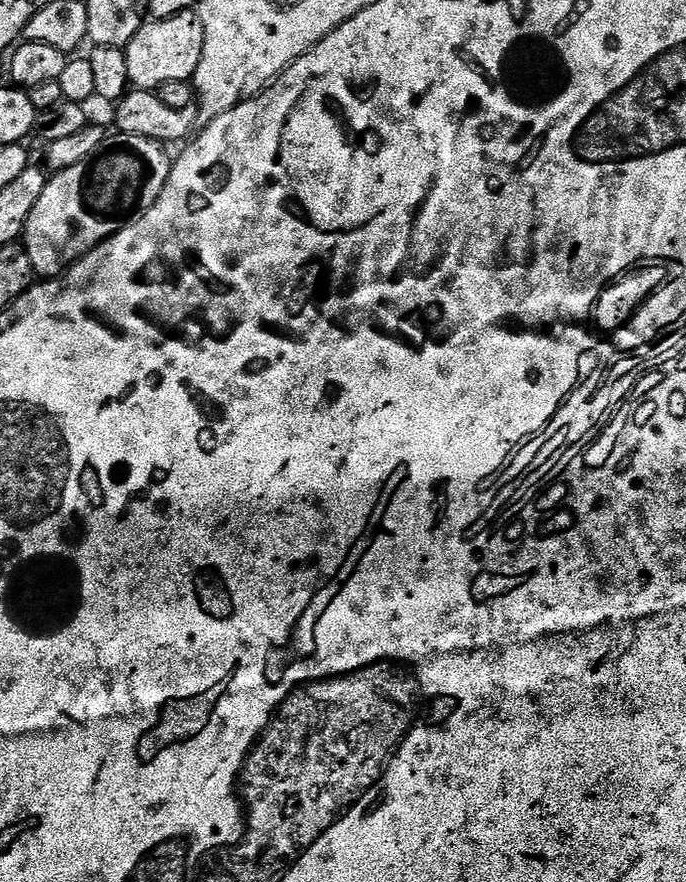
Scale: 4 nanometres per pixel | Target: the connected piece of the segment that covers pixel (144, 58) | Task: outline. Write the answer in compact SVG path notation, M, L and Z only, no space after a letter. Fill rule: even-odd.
M195 11L178 14L178 18L148 20L138 30L138 34L134 34L134 38L128 44L128 47L124 49L129 85L136 90L155 90L166 82L191 81L193 74L198 70L198 62L202 62L203 45L202 22Z

